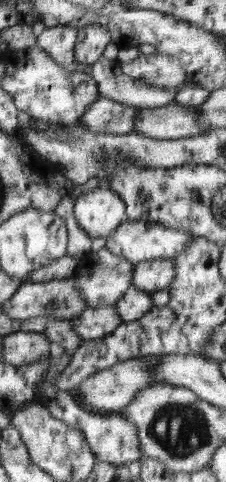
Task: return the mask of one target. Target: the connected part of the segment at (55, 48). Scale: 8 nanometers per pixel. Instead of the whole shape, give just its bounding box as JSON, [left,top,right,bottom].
[38,25,91,72]

